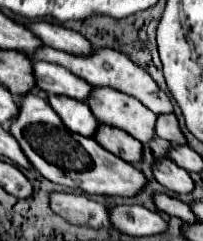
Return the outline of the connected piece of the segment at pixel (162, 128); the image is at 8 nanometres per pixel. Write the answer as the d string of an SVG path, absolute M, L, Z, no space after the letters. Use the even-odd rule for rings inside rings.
M159 113L155 121L155 135L163 137L171 143L185 143L177 125L177 117L173 113Z

